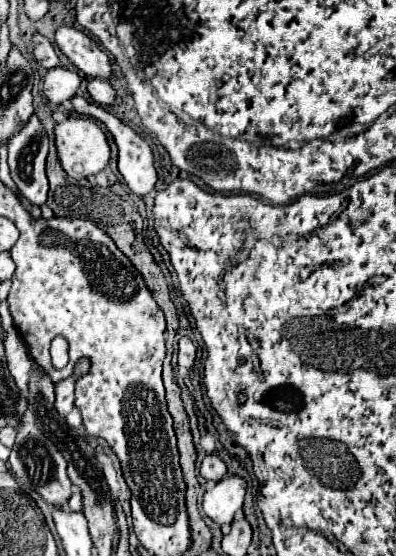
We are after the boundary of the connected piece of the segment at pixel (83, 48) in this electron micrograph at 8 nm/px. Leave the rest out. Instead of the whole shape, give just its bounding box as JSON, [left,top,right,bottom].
[54,25,112,79]

